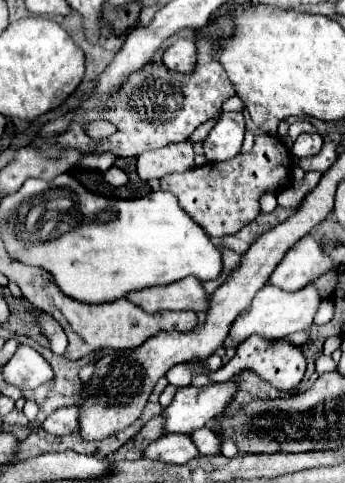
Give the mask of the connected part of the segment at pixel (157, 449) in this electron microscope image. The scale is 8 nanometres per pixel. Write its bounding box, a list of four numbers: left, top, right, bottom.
[145,435,199,465]

